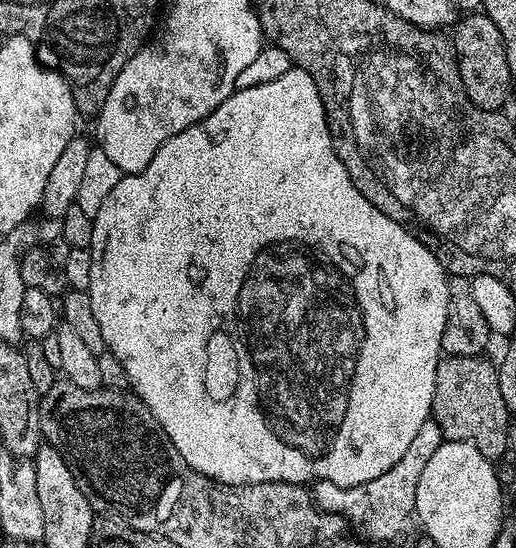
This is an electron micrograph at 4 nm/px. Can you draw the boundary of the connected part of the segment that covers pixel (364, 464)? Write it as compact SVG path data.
M291 67L280 75L280 79L272 79L272 83L260 83L256 87L247 89L235 89L220 107L216 107L202 121L197 121L192 127L172 135L152 155L152 163L144 167L144 171L139 173L127 173L112 187L108 194L108 199L104 199L104 204L100 206L100 211L94 216L94 226L92 227L92 243L89 247L92 255L92 283L89 287L89 295L92 299L92 312L96 315L96 323L100 323L100 335L104 335L104 343L108 352L116 355L120 359L120 367L124 367L124 372L128 374L130 389L135 397L139 397L152 411L154 418L162 425L162 430L168 435L168 439L184 455L184 459L196 471L208 475L214 481L220 481L223 485L251 485L252 483L264 483L265 481L287 481L288 483L313 483L315 481L331 481L340 487L356 487L360 483L368 483L368 479L380 479L384 471L396 467L400 463L400 455L412 447L412 439L424 427L424 423L431 420L432 395L436 387L436 367L443 356L442 336L446 330L446 320L448 319L448 287L450 282L444 266L438 261L436 255L432 253L420 241L411 234L400 223L394 222L384 215L384 211L377 210L368 199L352 183L344 163L334 150L330 128L326 122L326 112L324 103L320 99L320 91L308 75L308 71L297 67Z

